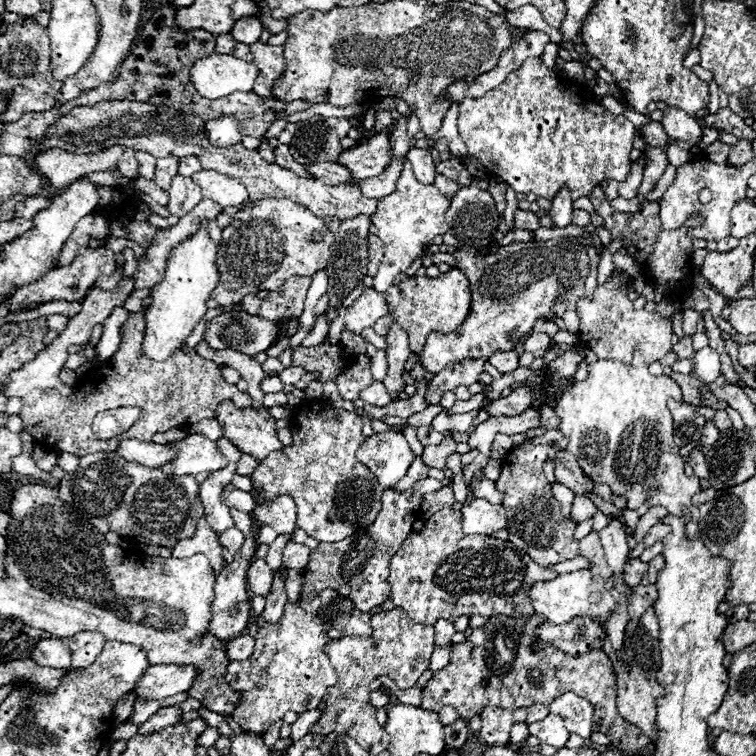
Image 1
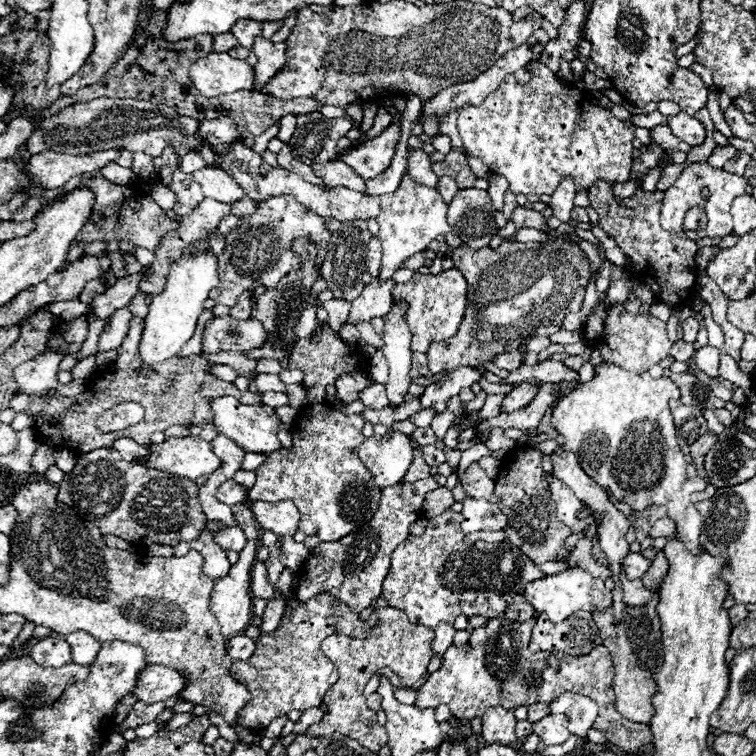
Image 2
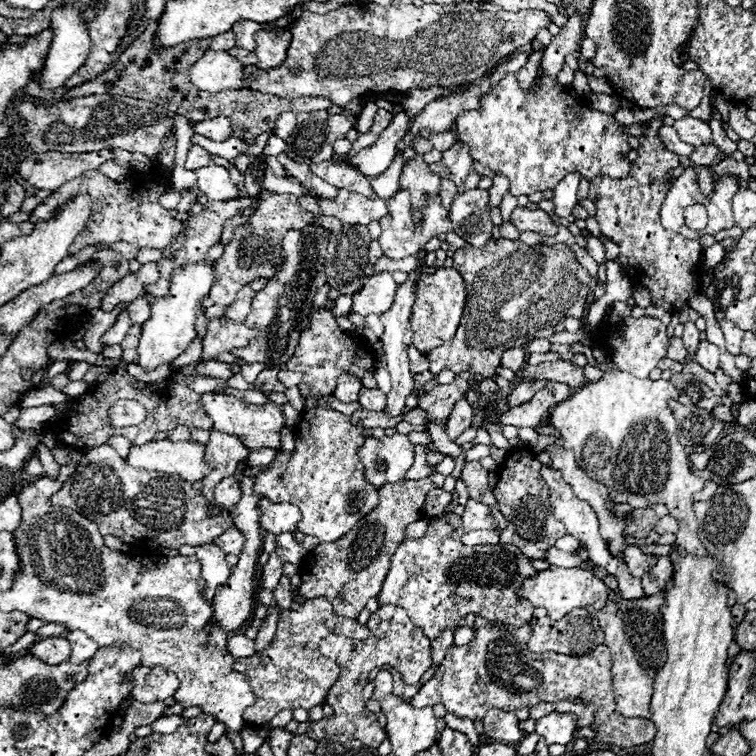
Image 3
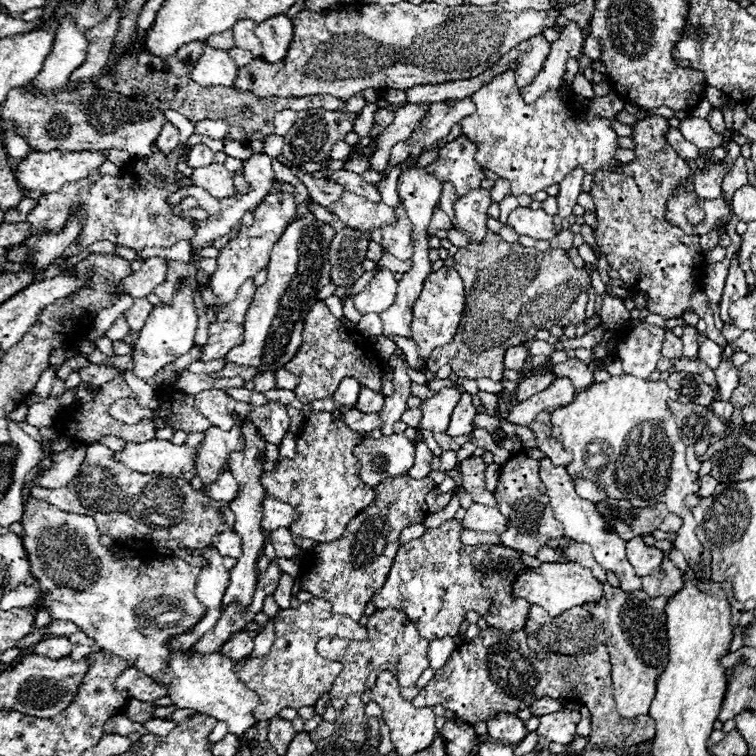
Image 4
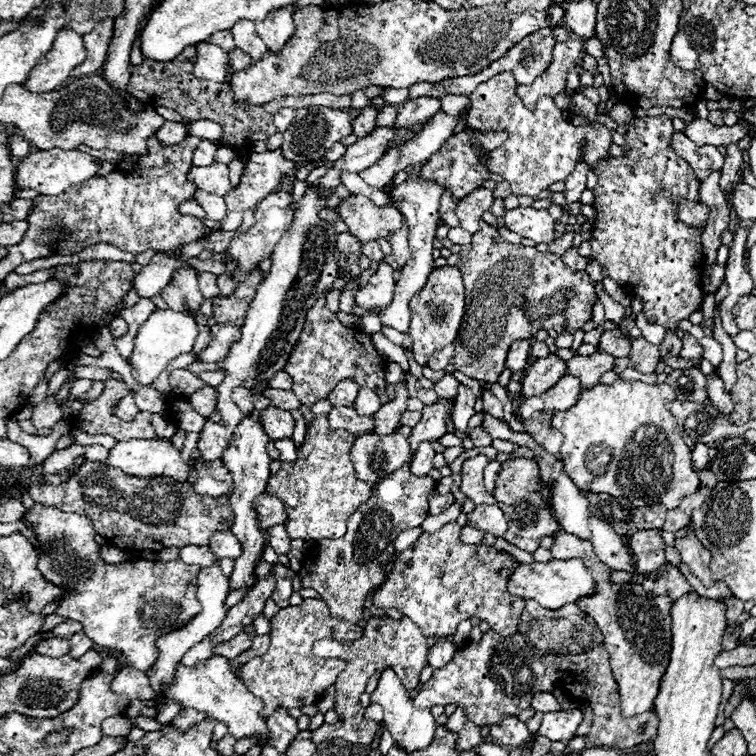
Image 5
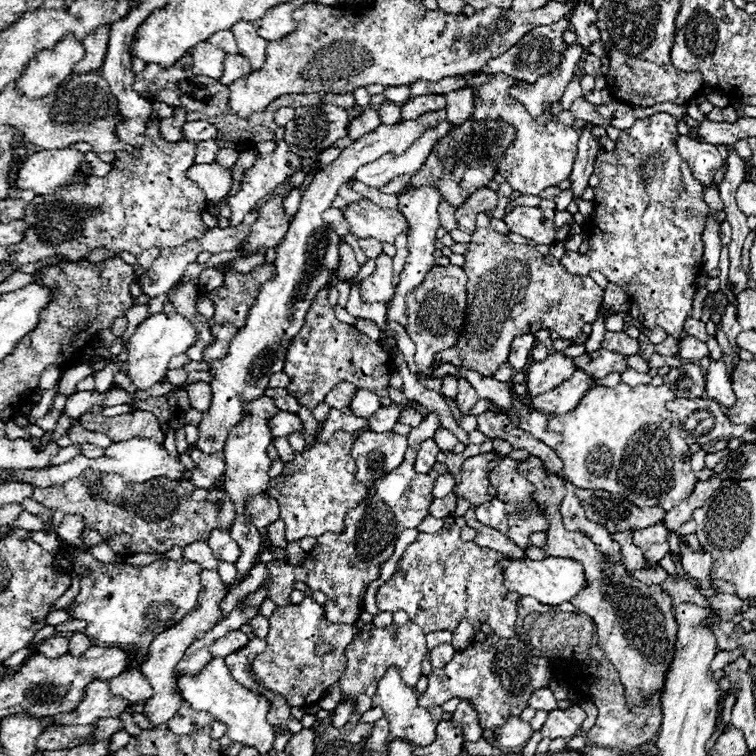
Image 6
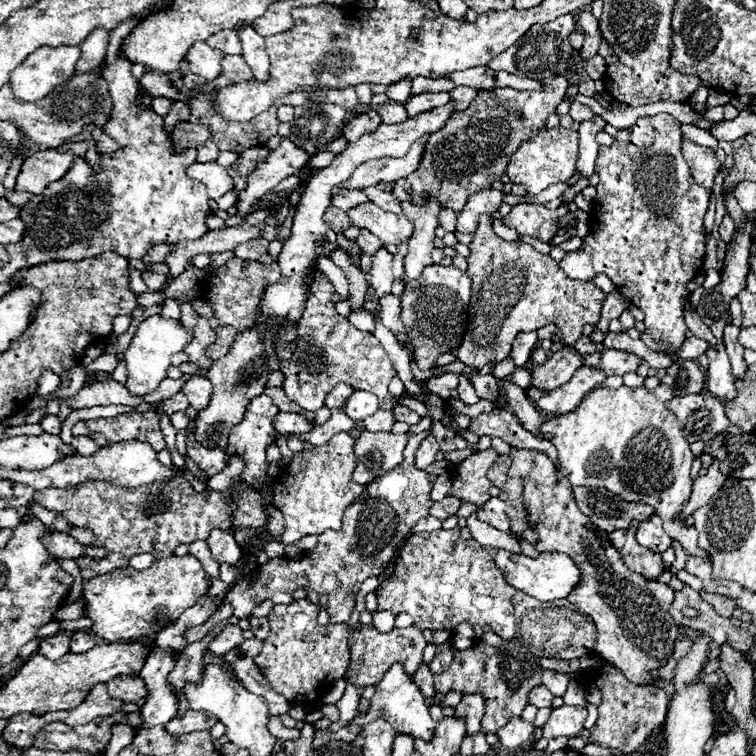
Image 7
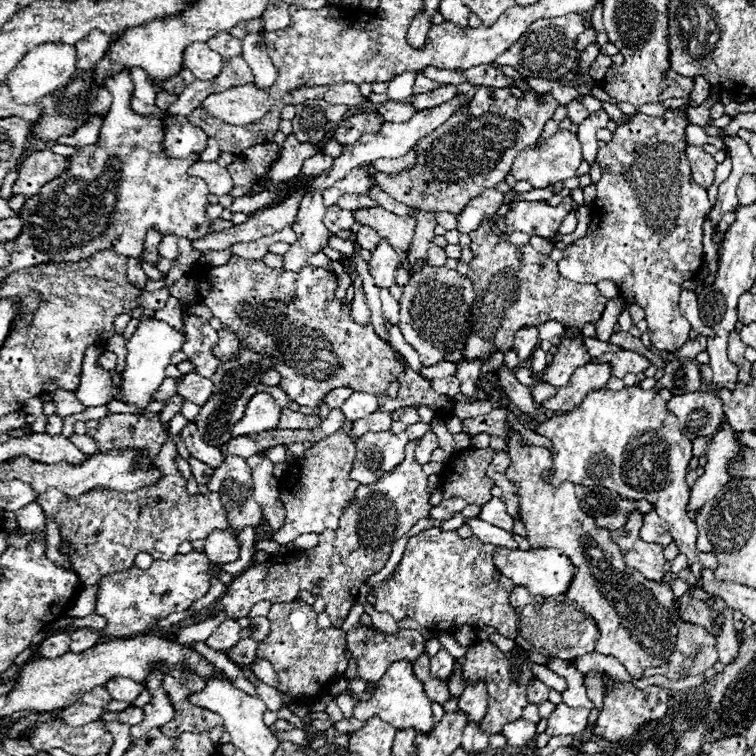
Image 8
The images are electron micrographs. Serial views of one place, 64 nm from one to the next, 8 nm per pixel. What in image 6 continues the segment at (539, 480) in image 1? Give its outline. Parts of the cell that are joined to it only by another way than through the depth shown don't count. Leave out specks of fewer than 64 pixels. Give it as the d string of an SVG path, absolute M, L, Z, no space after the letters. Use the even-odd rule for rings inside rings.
M512 458L498 460L498 466L492 470L492 474L488 478L490 478L490 484L496 488L496 498L506 502L506 514L508 514L508 532L506 532L506 536L516 546L526 550L530 546L530 534L546 532L548 526L550 526L546 516L540 512L538 502L534 502L534 498L532 498L534 486L528 482L526 472L518 472L518 462L512 460Z

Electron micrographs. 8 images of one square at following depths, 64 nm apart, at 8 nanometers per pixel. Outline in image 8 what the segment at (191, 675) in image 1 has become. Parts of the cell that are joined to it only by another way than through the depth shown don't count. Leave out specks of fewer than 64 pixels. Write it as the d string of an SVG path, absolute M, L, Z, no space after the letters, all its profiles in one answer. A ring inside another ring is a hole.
M112 678L108 680L106 690L112 700L122 700L122 702L132 704L144 690L144 684L138 684L132 678Z

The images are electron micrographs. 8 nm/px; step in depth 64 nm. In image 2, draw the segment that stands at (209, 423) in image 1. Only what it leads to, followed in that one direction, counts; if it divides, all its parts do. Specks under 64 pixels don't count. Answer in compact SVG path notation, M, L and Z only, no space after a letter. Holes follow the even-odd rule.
M212 422L210 424L192 424L190 426L190 434L192 436L200 436L206 442L212 442L218 436L218 430L216 430L216 426Z

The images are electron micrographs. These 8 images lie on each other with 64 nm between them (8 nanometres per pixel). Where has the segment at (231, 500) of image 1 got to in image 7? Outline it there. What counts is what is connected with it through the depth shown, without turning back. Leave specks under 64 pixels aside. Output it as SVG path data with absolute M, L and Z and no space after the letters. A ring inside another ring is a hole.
M188 434L188 456L200 466L202 472L206 472L204 482L212 476L218 474L220 470L224 470L226 466L226 454L224 450L208 450L204 446L200 446L194 438L194 434Z

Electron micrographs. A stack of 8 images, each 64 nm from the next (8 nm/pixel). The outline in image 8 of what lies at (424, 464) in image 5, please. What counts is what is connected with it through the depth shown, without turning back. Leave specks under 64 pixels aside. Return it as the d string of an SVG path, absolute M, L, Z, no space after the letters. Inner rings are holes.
M432 432L424 434L424 436L418 440L418 444L416 444L416 460L420 462L420 466L424 466L424 464L430 462L430 456L432 456L432 452L434 452L436 448L438 448L438 438L436 438Z

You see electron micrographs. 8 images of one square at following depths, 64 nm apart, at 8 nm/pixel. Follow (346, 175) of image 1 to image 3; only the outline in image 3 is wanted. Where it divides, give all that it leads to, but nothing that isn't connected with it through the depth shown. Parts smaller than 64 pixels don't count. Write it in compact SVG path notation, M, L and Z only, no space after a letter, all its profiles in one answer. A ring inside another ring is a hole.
M328 160L328 162L320 162L320 164L310 164L310 170L336 188L346 188L346 190L352 190L366 198L376 198L368 178L358 174L356 170L352 170L352 166L348 166L348 164Z

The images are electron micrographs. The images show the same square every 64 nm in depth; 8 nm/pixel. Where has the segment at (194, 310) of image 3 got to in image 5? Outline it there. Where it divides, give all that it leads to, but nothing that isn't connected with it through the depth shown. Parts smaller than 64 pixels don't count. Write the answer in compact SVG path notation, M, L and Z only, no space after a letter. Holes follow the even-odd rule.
M170 308L166 310L154 310L150 314L150 318L142 324L138 336L134 338L134 352L130 356L130 368L132 368L132 376L140 382L140 384L152 384L160 372L164 372L164 368L180 354L190 352L194 346L198 334L198 324L194 314L190 314L188 310L182 312L174 312Z

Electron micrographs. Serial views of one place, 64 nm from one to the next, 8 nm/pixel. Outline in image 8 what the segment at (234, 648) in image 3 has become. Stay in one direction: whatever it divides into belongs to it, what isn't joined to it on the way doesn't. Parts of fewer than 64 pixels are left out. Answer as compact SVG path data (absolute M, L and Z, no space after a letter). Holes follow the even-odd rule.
M226 620L222 622L216 632L206 640L206 644L216 650L216 652L226 652L230 648L234 648L240 640L240 626L236 620Z

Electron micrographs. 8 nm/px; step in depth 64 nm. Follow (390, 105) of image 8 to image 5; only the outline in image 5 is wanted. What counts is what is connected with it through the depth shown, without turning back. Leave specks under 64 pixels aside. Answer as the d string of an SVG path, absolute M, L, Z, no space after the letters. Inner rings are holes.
M384 106L378 110L376 126L392 126L396 120L396 108L394 106Z

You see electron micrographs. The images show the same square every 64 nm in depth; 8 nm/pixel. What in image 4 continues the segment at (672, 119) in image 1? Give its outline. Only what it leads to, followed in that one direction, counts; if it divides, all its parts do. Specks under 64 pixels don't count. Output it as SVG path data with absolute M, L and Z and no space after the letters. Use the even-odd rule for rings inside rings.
M684 118L684 120L680 120L678 130L680 130L680 134L688 142L696 144L698 148L716 148L716 146L722 146L722 142L730 140L730 136L736 134L734 130L726 130L724 136L720 136L702 118Z

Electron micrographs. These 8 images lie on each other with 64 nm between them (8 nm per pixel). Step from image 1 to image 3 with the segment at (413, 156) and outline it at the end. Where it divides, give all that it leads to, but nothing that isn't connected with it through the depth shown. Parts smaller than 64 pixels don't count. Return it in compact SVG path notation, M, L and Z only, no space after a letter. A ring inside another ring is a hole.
M416 154L404 166L404 172L402 172L402 178L400 178L400 188L408 188L412 192L412 196L418 196L418 198L424 192L438 194L438 190L440 190L440 176L430 172L430 168L424 162L422 154Z

